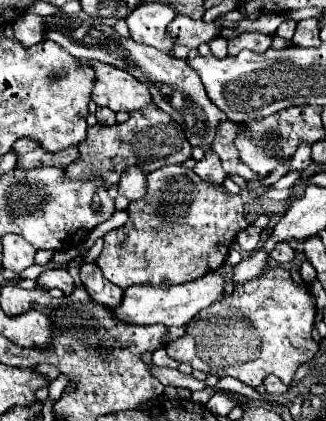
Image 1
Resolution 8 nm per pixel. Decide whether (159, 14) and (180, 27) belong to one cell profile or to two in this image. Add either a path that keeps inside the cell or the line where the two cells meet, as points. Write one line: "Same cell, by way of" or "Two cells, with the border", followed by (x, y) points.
Two cells, with the border (171, 54), (173, 41), (172, 38), (167, 34), (166, 27), (169, 25), (169, 22), (173, 21), (173, 18), (176, 17), (177, 14)

